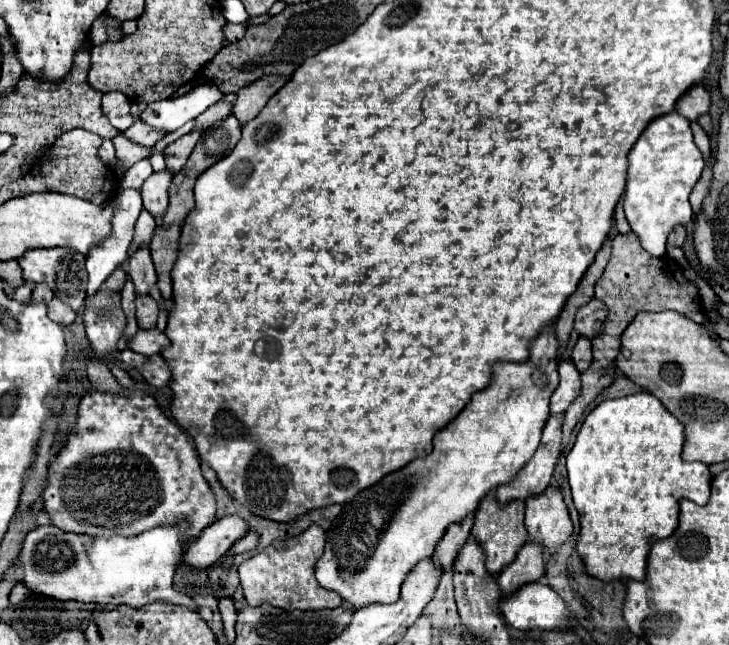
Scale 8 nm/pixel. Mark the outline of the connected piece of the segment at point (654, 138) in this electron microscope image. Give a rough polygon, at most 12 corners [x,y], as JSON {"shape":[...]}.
{"shape":[[651,120],[629,152],[625,216],[649,254],[693,220],[689,120]]}

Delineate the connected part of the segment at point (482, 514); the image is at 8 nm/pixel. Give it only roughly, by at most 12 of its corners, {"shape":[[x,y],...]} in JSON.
{"shape":[[525,500],[479,504],[471,536],[497,576],[527,542]]}

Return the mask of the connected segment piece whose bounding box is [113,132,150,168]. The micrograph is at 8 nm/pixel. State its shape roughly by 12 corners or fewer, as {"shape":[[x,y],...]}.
{"shape":[[121,132],[113,138],[117,158],[131,168],[147,157],[149,147]]}

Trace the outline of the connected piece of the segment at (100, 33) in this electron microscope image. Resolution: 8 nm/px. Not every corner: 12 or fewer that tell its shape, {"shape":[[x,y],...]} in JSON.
{"shape":[[103,18],[93,22],[89,36],[93,44],[109,40]]}

